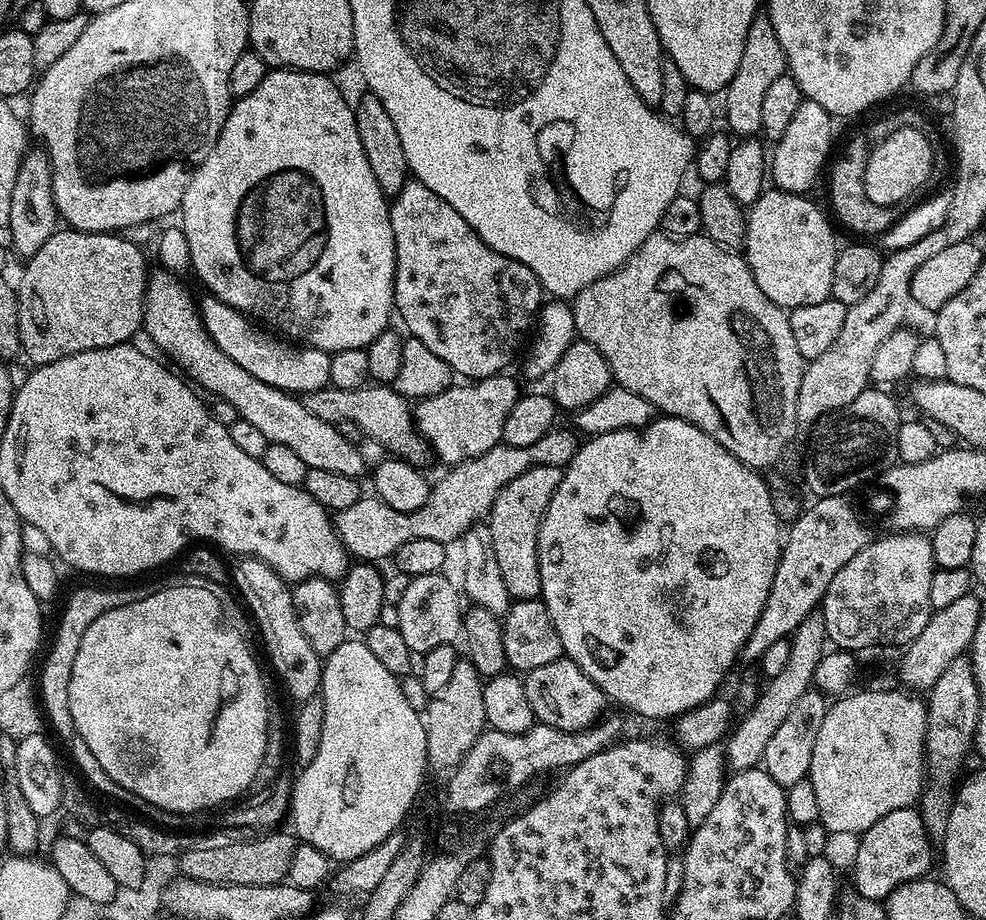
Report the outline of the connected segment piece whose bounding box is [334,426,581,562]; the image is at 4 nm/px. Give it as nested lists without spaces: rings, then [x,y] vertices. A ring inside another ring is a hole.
[[[557,426],[546,434],[546,438],[538,438],[530,446],[510,446],[503,442],[494,445],[486,454],[478,454],[478,458],[470,458],[461,464],[453,464],[440,481],[431,485],[428,501],[418,510],[403,512],[394,510],[394,506],[386,506],[375,495],[365,495],[354,506],[346,506],[346,510],[335,513],[336,533],[349,557],[360,562],[379,562],[395,557],[400,547],[421,541],[442,543],[452,546],[470,530],[470,526],[481,523],[491,512],[494,498],[518,474],[526,474],[534,466],[558,466],[567,468],[568,463],[580,449],[581,441],[571,427]]]

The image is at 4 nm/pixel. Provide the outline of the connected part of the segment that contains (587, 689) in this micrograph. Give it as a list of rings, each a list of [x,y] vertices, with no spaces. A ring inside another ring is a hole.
[[[561,658],[541,666],[539,670],[530,670],[524,677],[526,698],[534,710],[537,721],[549,724],[558,730],[582,730],[595,724],[605,715],[610,701],[596,683],[583,672],[574,661]]]

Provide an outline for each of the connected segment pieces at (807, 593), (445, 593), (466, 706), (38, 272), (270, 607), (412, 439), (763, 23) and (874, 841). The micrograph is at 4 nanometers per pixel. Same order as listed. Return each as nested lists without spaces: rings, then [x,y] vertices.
[[[847,495],[821,496],[813,499],[811,501],[813,504],[809,503],[787,529],[782,540],[778,570],[774,574],[766,606],[762,606],[762,614],[758,614],[758,622],[754,622],[754,630],[742,646],[741,661],[758,662],[764,651],[774,642],[789,639],[795,629],[802,625],[802,620],[823,605],[826,590],[830,590],[830,582],[834,582],[834,574],[838,574],[838,570],[842,570],[842,566],[846,566],[846,562],[850,562],[850,558],[854,558],[854,554],[858,554],[858,550],[862,550],[870,542],[868,528],[864,525],[863,518],[856,513],[855,506],[848,499]]]
[[[443,571],[413,576],[395,601],[398,610],[398,626],[403,641],[413,654],[434,650],[434,646],[456,644],[462,636],[461,593],[444,577]]]
[[[462,658],[454,666],[454,674],[450,682],[429,699],[428,707],[423,709],[422,719],[426,730],[426,746],[428,747],[428,767],[434,773],[447,774],[458,767],[470,746],[478,742],[480,735],[488,728],[486,718],[486,698],[484,697],[485,681],[474,670],[474,666],[466,658]]]
[[[58,230],[38,250],[38,254],[27,257],[24,268],[24,277],[18,280],[18,291],[20,293],[20,347],[23,355],[29,356],[33,365],[39,366],[58,362],[58,358],[66,358],[70,354],[78,354],[86,350],[98,350],[99,348],[109,348],[119,344],[127,344],[133,339],[135,332],[141,331],[144,323],[144,295],[150,275],[148,260],[144,257],[144,252],[132,240],[127,240],[127,235],[113,234],[111,232],[77,232],[75,230]]]
[[[241,556],[230,568],[230,580],[240,591],[246,607],[252,611],[256,624],[260,627],[260,636],[264,639],[264,648],[268,651],[268,660],[274,671],[280,675],[284,688],[296,699],[296,702],[309,700],[320,690],[320,679],[324,673],[322,658],[310,646],[302,626],[298,626],[298,614],[294,610],[294,598],[289,581],[283,580],[266,562],[256,556]]]
[[[329,386],[317,392],[305,392],[302,399],[306,410],[310,410],[314,418],[322,418],[322,422],[337,426],[342,422],[354,422],[367,439],[369,436],[374,443],[381,444],[388,451],[385,453],[393,457],[409,460],[417,466],[424,466],[430,460],[430,449],[424,437],[416,431],[413,405],[390,386],[365,386],[354,390]]]
[[[758,14],[750,22],[750,30],[746,30],[746,46],[742,46],[742,59],[738,61],[738,70],[734,70],[734,78],[730,78],[727,88],[722,93],[724,108],[722,104],[722,116],[728,119],[727,127],[733,133],[737,132],[737,137],[752,138],[760,132],[762,126],[762,101],[766,95],[766,89],[773,84],[779,76],[785,75],[788,63],[786,54],[782,50],[782,42],[778,42],[778,34],[774,34],[774,26],[770,22],[767,14]]]
[[[915,807],[890,810],[886,818],[878,818],[870,830],[863,832],[859,840],[856,861],[852,864],[852,880],[856,883],[857,894],[864,900],[883,902],[898,886],[931,873],[928,871],[932,868],[934,841]]]

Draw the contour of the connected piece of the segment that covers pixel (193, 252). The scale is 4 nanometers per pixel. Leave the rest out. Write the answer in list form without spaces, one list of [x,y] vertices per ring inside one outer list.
[[[269,70],[266,78],[262,78],[250,94],[239,97],[229,108],[214,150],[210,150],[206,162],[199,164],[193,172],[178,209],[178,224],[186,234],[186,246],[190,246],[191,271],[196,272],[211,295],[253,321],[275,330],[281,337],[303,342],[309,348],[329,354],[355,348],[367,349],[368,344],[389,327],[388,319],[394,316],[392,295],[396,281],[396,243],[388,213],[390,200],[378,186],[370,170],[370,158],[366,158],[366,150],[362,150],[353,105],[350,100],[348,104],[332,79],[331,75],[322,72]]]

